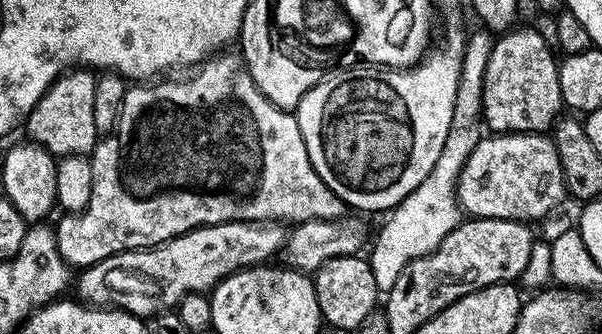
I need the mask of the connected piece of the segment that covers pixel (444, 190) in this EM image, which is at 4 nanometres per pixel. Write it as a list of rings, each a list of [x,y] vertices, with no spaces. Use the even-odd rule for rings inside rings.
[[[478,30],[466,37],[463,45],[463,65],[457,86],[457,98],[453,106],[453,122],[449,122],[449,134],[445,146],[429,174],[395,208],[390,209],[387,221],[370,245],[369,263],[373,278],[380,293],[386,294],[405,265],[427,256],[441,246],[443,239],[461,222],[461,209],[457,199],[459,175],[469,154],[479,145],[481,139],[481,115],[483,110],[483,87],[485,66],[489,66],[489,54],[493,54],[496,37],[490,31]]]

